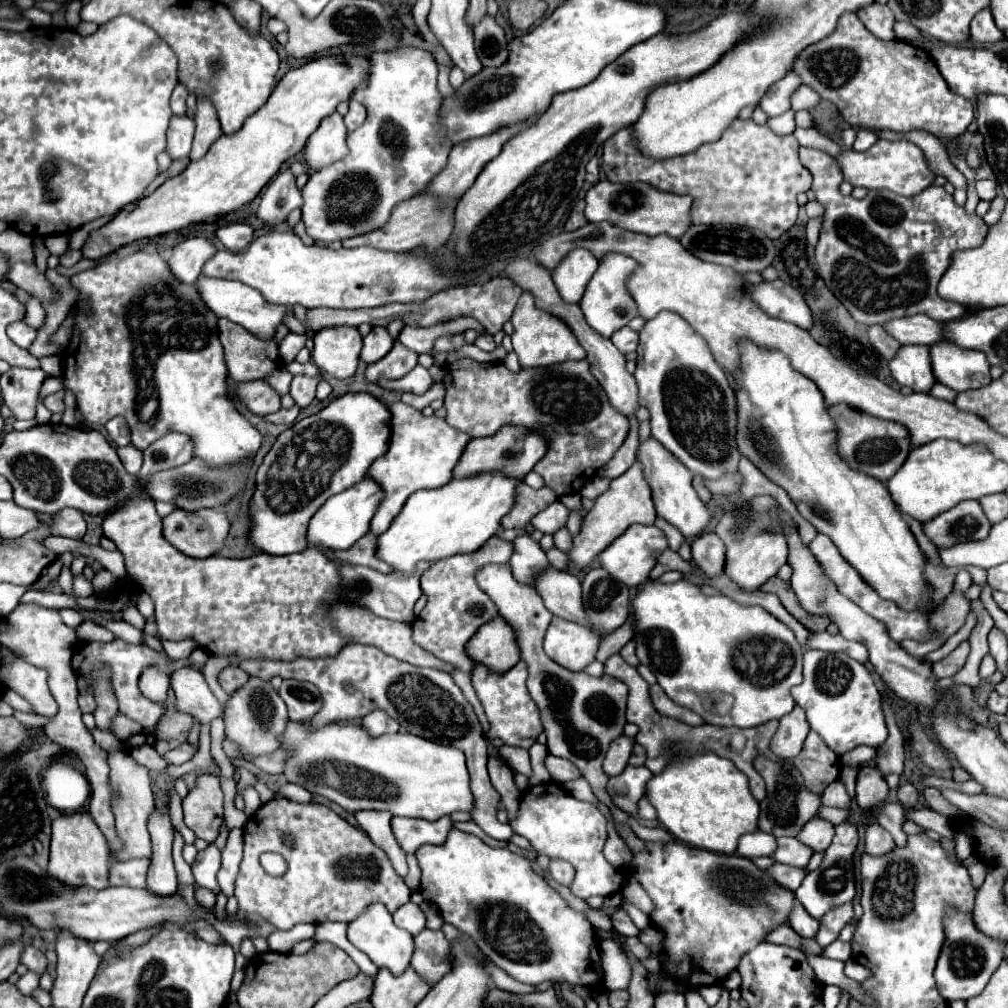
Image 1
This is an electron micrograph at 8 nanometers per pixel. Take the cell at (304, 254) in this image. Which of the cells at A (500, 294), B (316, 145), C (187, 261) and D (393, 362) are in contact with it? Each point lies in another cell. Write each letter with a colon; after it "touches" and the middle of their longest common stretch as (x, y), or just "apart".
A: touches (382, 304)
B: apart
C: touches (204, 262)
D: apart

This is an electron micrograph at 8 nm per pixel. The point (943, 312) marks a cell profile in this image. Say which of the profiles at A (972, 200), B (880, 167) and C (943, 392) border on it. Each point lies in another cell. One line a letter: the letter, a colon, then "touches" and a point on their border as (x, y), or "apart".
A: touches (967, 212)
B: touches (901, 194)
C: apart

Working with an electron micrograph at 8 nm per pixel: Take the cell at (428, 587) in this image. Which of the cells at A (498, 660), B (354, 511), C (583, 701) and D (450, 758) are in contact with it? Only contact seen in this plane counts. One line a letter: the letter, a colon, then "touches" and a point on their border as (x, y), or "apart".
A: touches (471, 636)
B: apart
C: touches (483, 590)
D: apart

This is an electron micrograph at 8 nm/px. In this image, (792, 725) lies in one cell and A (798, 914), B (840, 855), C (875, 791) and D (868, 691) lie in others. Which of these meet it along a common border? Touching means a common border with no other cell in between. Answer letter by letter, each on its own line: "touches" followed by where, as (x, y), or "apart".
A: apart
B: apart
C: apart
D: touches (805, 715)

